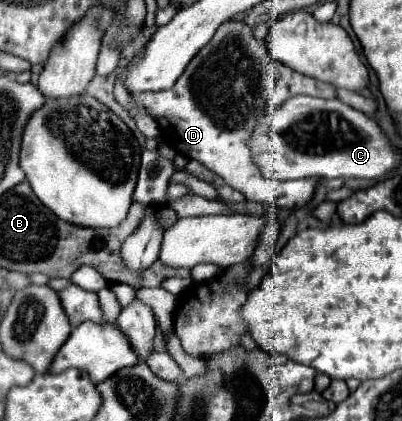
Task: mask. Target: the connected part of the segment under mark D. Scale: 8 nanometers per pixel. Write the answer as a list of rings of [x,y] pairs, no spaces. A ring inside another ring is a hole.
[[[227,21],[189,61],[189,67],[171,89],[131,95],[131,105],[135,111],[143,109],[157,121],[161,139],[179,155],[201,161],[209,171],[217,173],[249,201],[293,209],[303,207],[311,199],[317,179],[271,181],[259,173],[259,167],[253,165],[251,151],[247,147],[247,139],[261,113],[273,103],[283,103],[293,95],[333,99],[335,89],[307,75],[299,75],[297,71],[291,71],[291,67],[271,59],[265,49],[265,41],[257,41],[251,27],[241,21]]]

